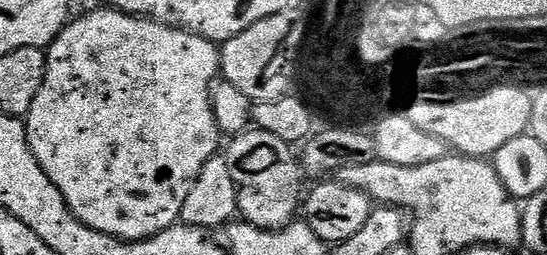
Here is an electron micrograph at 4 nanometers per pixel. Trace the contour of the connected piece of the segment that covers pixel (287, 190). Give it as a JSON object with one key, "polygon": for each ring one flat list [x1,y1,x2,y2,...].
{"polygon":[[247,130,225,145,224,155,238,191,238,210,245,223,257,228,284,228,299,215,304,200,304,173,299,157,288,142,261,130]]}

